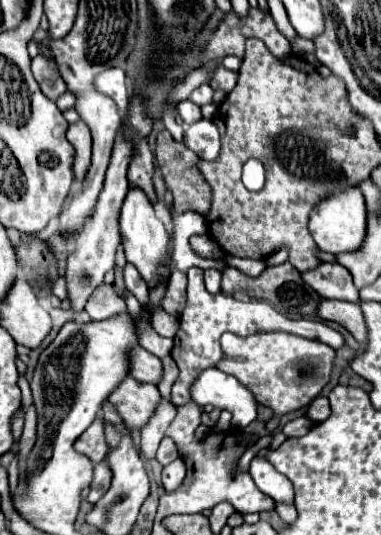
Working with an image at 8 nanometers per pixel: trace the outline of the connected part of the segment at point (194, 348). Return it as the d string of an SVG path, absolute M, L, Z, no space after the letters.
M193 267L191 271L187 271L189 277L189 285L187 285L187 305L179 317L179 331L173 337L173 349L171 349L171 357L175 359L177 367L179 367L179 377L173 383L171 389L171 403L173 405L185 405L187 401L191 401L189 397L189 387L195 381L195 377L207 369L213 367L219 359L221 359L221 345L219 345L219 337L225 331L231 331L235 335L247 337L259 331L287 331L293 335L301 335L301 337L309 337L309 339L317 339L333 349L343 347L343 337L339 331L327 327L325 323L319 321L309 321L309 319L289 319L281 313L277 313L269 303L263 301L239 301L231 295L225 293L217 293L211 295L205 285L203 285L203 271Z

